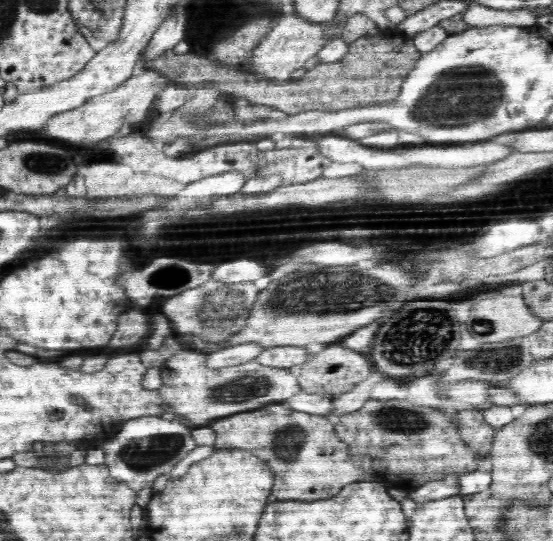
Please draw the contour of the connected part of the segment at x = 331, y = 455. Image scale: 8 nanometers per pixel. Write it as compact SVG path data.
M283 402L270 403L268 406L256 409L254 412L246 411L220 419L213 420L209 427L216 434L215 449L238 449L250 450L254 456L266 461L272 476L274 486L271 494L278 501L314 502L314 500L326 500L340 492L341 488L364 480L374 480L374 474L378 474L372 468L372 460L368 456L352 456L348 452L348 446L338 440L334 434L334 421L326 416L316 416L307 412L298 412L287 407Z

